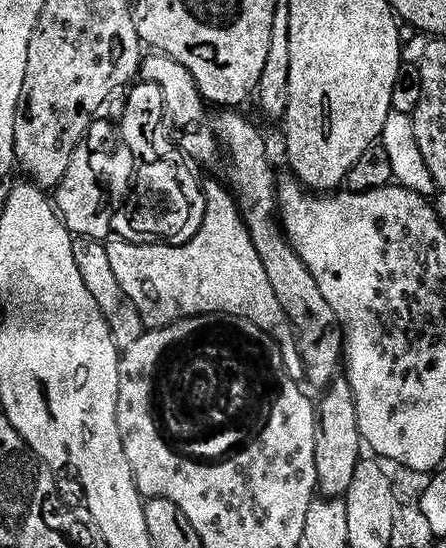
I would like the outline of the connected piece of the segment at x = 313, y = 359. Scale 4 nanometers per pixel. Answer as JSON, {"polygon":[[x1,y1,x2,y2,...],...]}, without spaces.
{"polygon":[[223,109,218,113,220,115,214,116,213,119,215,137,219,140,225,155,227,151,227,163,231,166,231,179,235,182,233,194,243,213,245,225,249,229,253,249,257,249,257,253,261,257,261,265,265,265,265,273,269,276,269,285,273,285,273,293,277,293,277,301,281,301,281,309,285,309,285,317,295,334,295,344,299,350,299,356,303,358,303,374,306,382,311,382,313,386,319,387,318,389,326,388,336,374,334,371,338,367,340,370,345,363,343,332,333,309,329,309,329,301,325,301,325,296,321,294,317,281,313,281,313,273,309,273,309,269,301,261,299,254,291,248,283,224,277,218,277,178,275,179,275,171,271,168,271,159,267,156,267,143,263,140,262,133,245,116,239,115,243,113,238,110]]}

